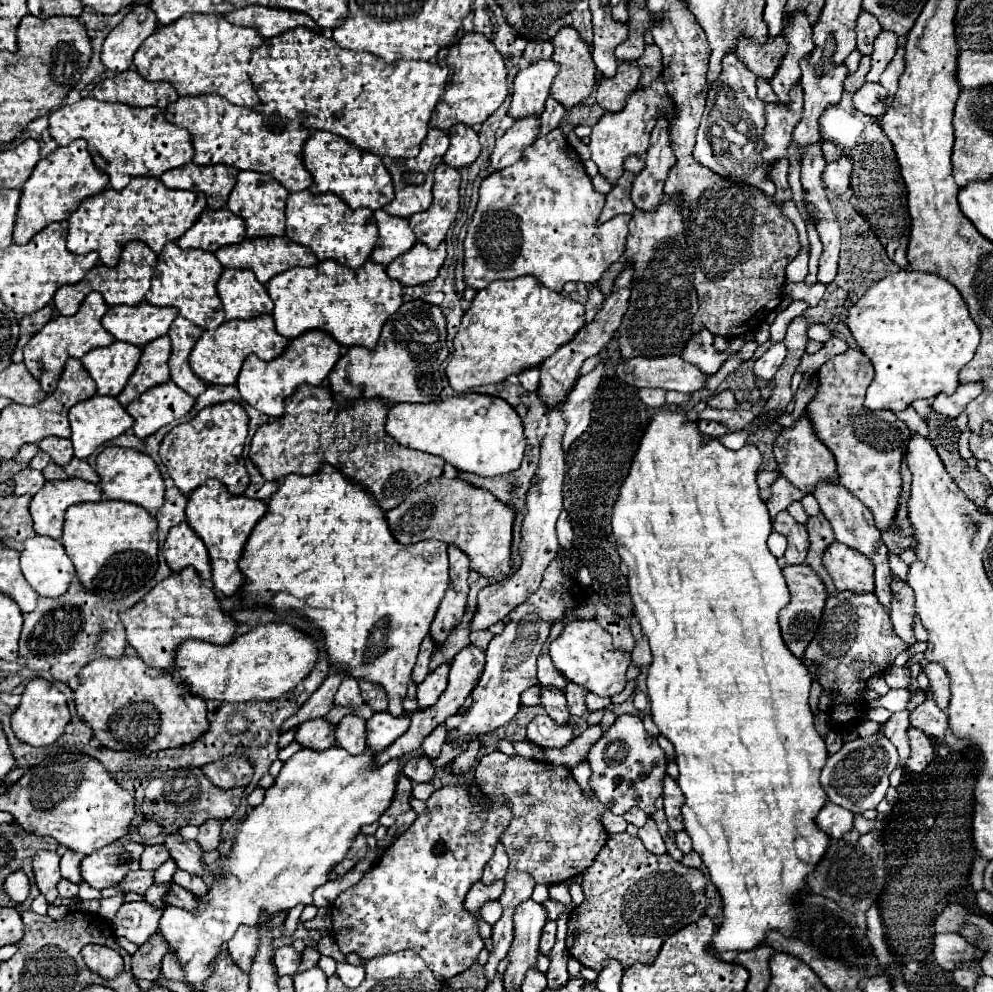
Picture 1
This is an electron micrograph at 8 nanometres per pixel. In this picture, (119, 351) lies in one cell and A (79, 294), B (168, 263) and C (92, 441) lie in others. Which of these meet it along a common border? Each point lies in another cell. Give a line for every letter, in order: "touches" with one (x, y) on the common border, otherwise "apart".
A: apart
B: apart
C: touches (106, 395)

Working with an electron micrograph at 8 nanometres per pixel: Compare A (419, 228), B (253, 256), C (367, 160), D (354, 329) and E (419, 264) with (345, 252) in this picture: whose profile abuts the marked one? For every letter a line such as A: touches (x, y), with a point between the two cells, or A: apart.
A: apart
B: touches (302, 245)
C: touches (341, 199)
D: touches (344, 265)
E: apart

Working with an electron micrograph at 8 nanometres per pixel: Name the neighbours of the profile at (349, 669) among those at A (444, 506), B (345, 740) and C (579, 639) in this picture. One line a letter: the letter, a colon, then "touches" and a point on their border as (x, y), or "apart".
A: touches (412, 543)
B: apart
C: apart

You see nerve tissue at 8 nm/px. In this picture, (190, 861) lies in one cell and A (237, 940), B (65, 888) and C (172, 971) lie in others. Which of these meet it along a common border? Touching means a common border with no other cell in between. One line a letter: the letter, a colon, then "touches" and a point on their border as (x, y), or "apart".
A: apart
B: apart
C: apart

